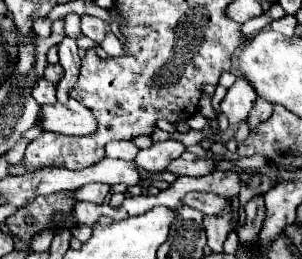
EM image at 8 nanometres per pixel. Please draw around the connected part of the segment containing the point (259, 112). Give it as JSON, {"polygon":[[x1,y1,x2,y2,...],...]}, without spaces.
{"polygon":[[258,98,256,106,252,108,252,114,248,116,250,128,256,128,260,122,264,122,272,114,272,108,274,108,272,102,264,102,264,98]]}

